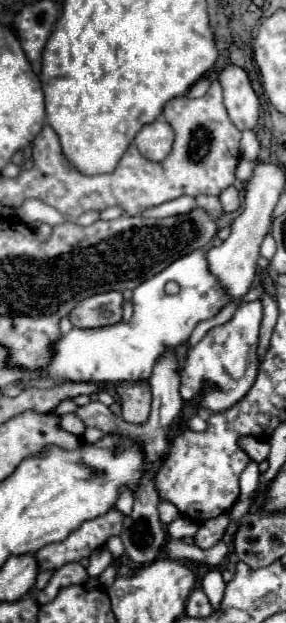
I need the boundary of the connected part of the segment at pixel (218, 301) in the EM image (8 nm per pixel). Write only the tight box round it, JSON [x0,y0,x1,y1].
[39,249,229,383]

